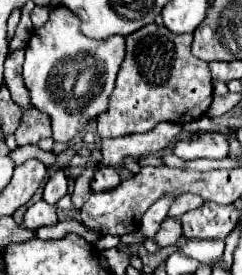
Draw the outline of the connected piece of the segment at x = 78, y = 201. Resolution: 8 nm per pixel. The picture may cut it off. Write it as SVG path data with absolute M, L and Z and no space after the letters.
M87 166L87 168L83 168L81 174L75 178L75 190L73 190L71 198L73 198L73 204L75 204L77 210L79 210L79 208L85 204L85 200L91 196L91 178L93 178L93 174L95 174L97 168L99 168L99 166Z

